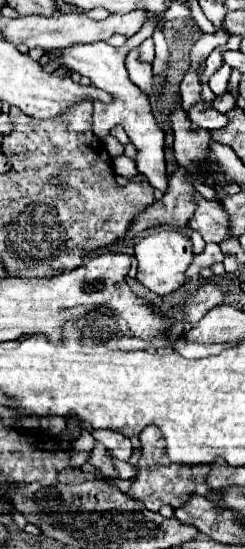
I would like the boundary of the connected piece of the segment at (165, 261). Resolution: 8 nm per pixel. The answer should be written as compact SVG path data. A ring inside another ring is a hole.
M161 230L157 234L151 234L143 240L139 240L135 244L135 258L139 260L139 268L137 268L137 280L149 288L151 292L165 296L175 292L179 286L185 284L187 280L187 268L193 262L193 244L187 236L183 236L177 230Z

